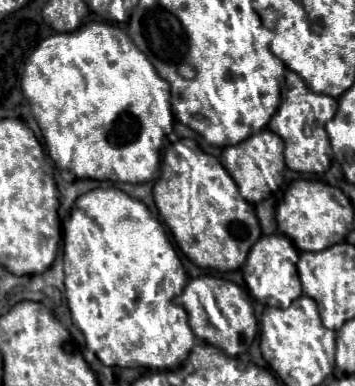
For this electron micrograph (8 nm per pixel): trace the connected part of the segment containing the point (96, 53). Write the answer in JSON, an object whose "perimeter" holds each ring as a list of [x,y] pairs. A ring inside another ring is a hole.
{"perimeter":[[[87,22],[67,34],[45,38],[27,58],[23,94],[43,132],[49,158],[61,170],[63,180],[75,178],[113,180],[113,182],[149,182],[159,172],[159,150],[174,126],[169,104],[169,82],[165,82],[133,40],[107,22]]]}

